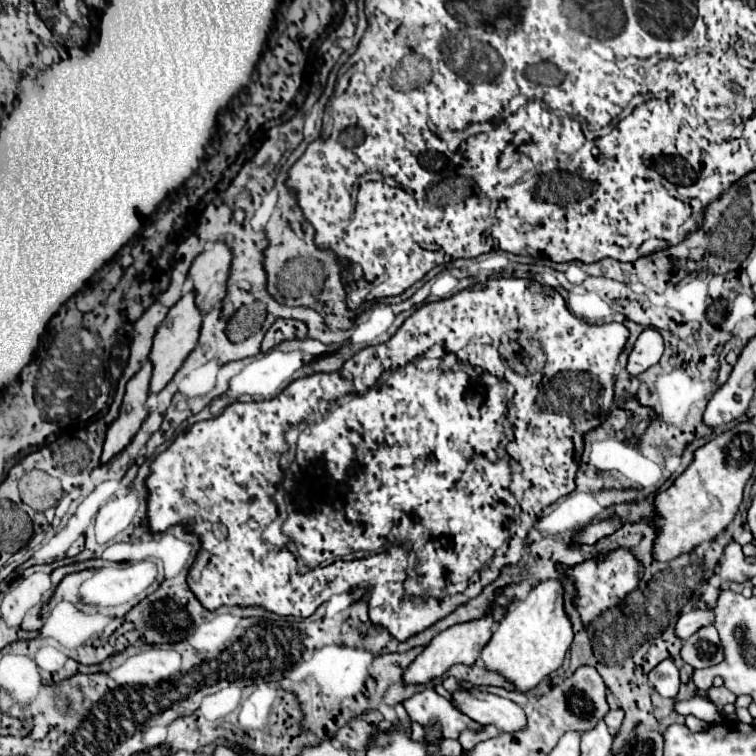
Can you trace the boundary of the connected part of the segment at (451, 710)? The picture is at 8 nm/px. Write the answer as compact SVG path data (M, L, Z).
M427 687L421 693L415 693L411 699L403 703L411 721L417 721L427 729L427 725L439 725L443 729L443 737L457 739L463 729L483 731L483 725L471 721L465 713L461 713L451 701L443 699L435 693L433 687Z

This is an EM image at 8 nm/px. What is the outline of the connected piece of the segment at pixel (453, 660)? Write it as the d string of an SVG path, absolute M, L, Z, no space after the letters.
M491 615L483 617L483 619L477 619L477 621L469 621L469 623L461 623L461 625L453 625L449 627L447 631L441 631L439 635L435 635L431 639L431 643L417 655L417 659L403 671L403 683L405 685L425 685L429 683L431 679L437 679L441 677L443 673L447 673L453 665L461 663L461 665L473 665L479 655L481 655L481 649L487 645L487 641L491 639L493 635L493 625L495 625L495 619Z

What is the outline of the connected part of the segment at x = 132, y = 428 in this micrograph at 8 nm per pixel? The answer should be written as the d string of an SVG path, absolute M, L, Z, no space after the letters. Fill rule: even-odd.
M145 361L141 371L127 383L127 393L125 393L119 417L113 421L113 425L107 431L101 463L107 463L117 453L121 453L131 443L131 437L135 437L135 433L141 429L143 421L147 419L151 371L153 371L151 361Z

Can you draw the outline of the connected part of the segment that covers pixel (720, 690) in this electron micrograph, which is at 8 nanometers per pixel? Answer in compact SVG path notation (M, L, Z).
M711 687L711 689L707 689L707 691L699 691L697 693L699 697L703 697L703 695L707 695L715 705L719 705L719 707L723 707L723 705L727 705L727 703L735 703L735 695L727 689L727 687Z

